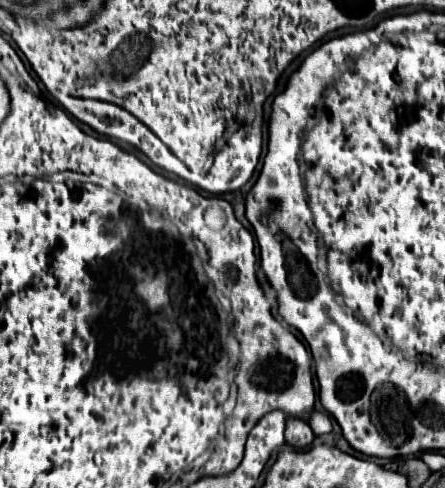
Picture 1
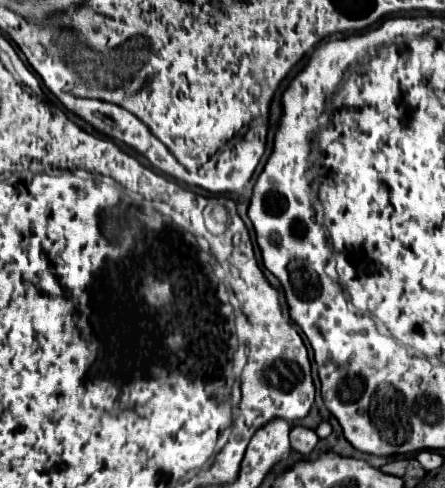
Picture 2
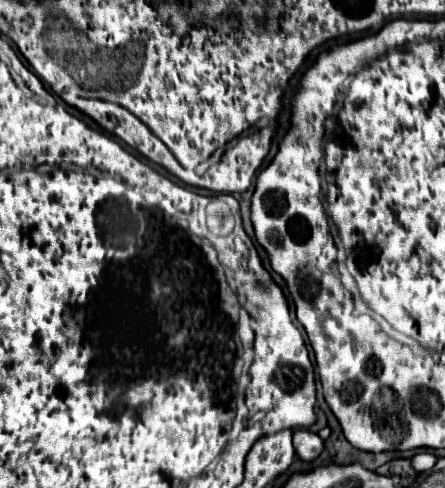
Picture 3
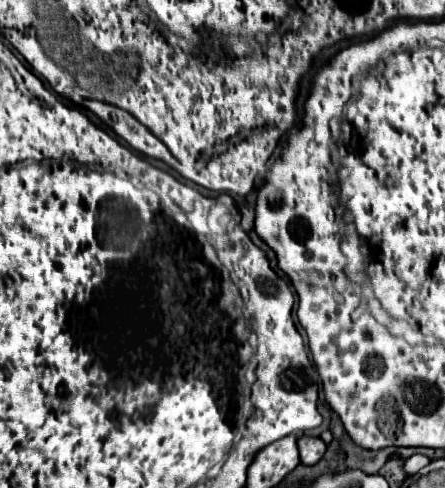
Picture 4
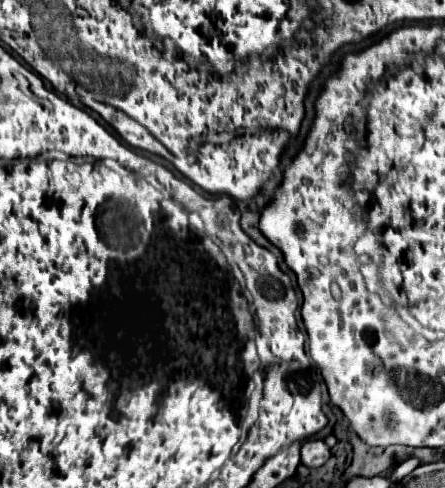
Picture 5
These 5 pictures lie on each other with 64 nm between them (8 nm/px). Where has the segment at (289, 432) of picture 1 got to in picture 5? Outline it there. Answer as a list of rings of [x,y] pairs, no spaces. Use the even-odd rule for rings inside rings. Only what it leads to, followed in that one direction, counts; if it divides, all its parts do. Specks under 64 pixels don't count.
[[[306,440],[302,442],[302,464],[308,468],[318,468],[330,458],[330,450],[324,440]]]

